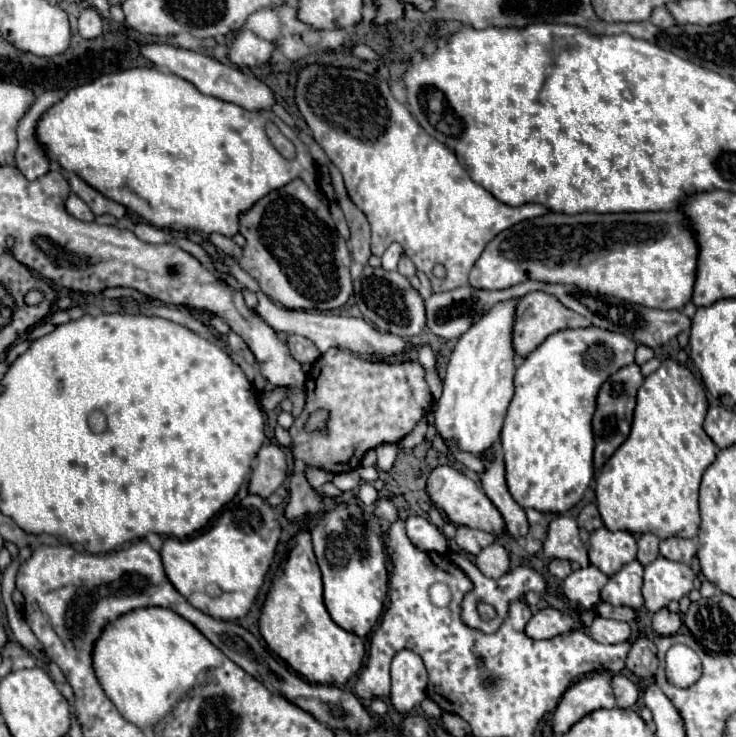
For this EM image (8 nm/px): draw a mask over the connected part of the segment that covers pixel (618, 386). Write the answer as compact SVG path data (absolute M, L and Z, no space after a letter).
M629 364L623 366L621 370L617 370L601 388L597 394L597 410L593 416L593 434L595 434L595 454L593 454L593 462L595 468L601 470L601 466L605 464L605 460L625 442L625 438L629 436L631 430L631 420L633 420L633 408L635 408L635 396L639 386L643 384L643 374L639 370L637 364Z

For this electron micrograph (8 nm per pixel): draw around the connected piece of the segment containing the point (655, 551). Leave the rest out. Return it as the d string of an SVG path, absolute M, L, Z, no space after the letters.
M641 534L639 540L639 552L637 552L637 560L645 566L649 562L653 562L659 556L659 538L655 534Z

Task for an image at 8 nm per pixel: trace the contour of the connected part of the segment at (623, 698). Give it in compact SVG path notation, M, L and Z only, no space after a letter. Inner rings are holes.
M613 674L611 686L613 686L613 692L615 692L619 708L635 706L637 698L639 698L639 688L625 674Z

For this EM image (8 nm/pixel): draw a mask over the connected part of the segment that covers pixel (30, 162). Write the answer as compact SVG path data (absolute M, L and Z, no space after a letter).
M61 90L43 92L19 122L19 128L17 128L19 148L17 148L15 160L17 160L17 168L23 172L27 180L35 180L49 172L49 158L45 156L45 150L35 140L35 124L49 106L59 102L59 98L61 98Z

